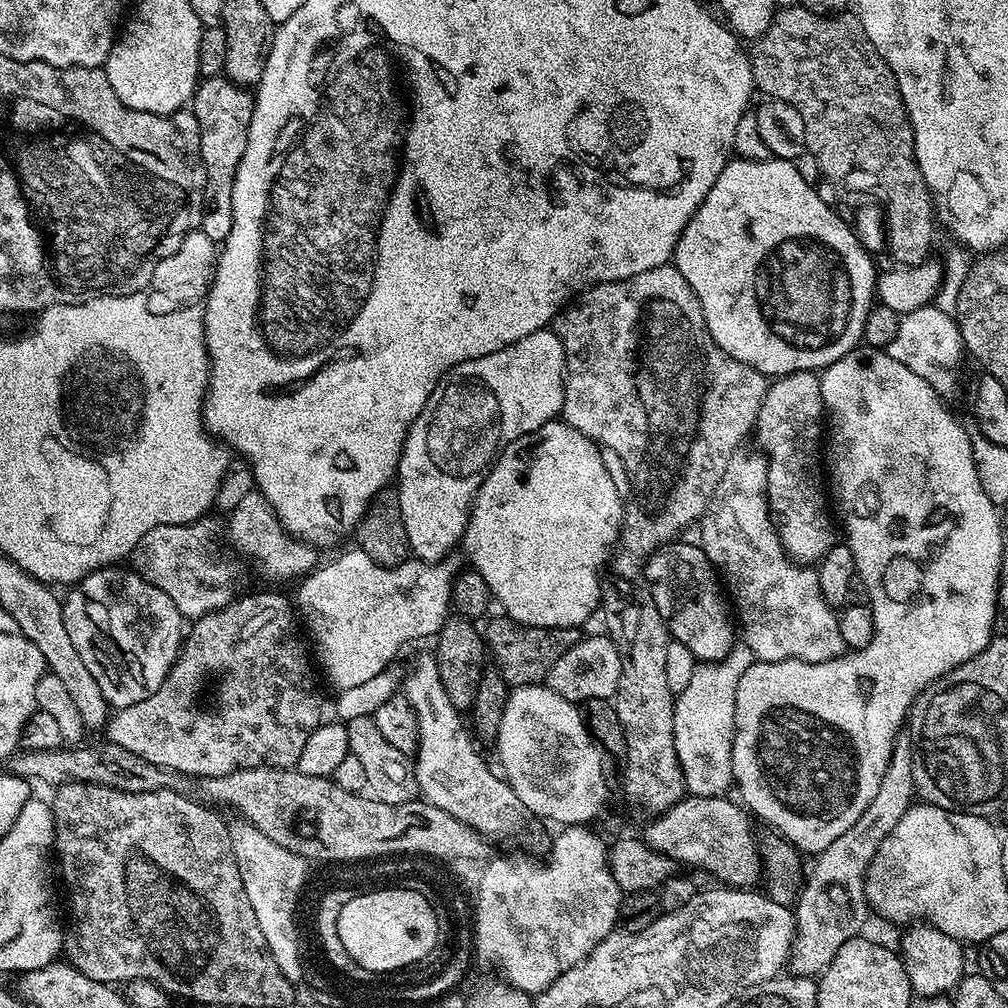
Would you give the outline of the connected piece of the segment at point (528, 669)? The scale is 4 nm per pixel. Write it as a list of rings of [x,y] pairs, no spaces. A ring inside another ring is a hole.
[[[498,616],[492,619],[484,626],[482,635],[489,655],[495,660],[499,673],[509,687],[520,687],[522,685],[541,683],[570,648],[582,638],[580,630],[575,628],[562,627],[526,627],[513,623],[511,619],[505,616]]]

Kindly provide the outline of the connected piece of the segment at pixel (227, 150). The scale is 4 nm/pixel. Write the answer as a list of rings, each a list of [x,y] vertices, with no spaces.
[[[223,74],[205,76],[192,95],[190,111],[194,118],[198,118],[202,162],[206,166],[204,213],[199,231],[204,232],[206,238],[223,242],[232,229],[234,174],[238,170],[238,162],[242,162],[242,154],[246,154],[246,138],[250,134],[250,118],[254,114],[254,96],[249,89],[235,84]]]

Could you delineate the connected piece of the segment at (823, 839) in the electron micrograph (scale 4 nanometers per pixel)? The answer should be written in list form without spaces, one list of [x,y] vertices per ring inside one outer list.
[[[858,346],[854,351],[838,358],[838,362],[823,369],[819,377],[826,413],[826,476],[830,481],[830,496],[838,516],[840,511],[840,516],[844,519],[844,528],[848,531],[846,543],[854,554],[856,574],[863,576],[868,582],[870,607],[874,618],[874,638],[870,638],[866,647],[845,651],[844,655],[836,660],[826,662],[802,662],[801,660],[753,662],[750,670],[742,674],[742,682],[738,682],[736,729],[732,743],[732,778],[735,787],[737,789],[740,787],[739,799],[743,807],[757,821],[765,820],[772,827],[770,829],[773,833],[779,834],[804,854],[807,852],[818,854],[826,850],[826,846],[830,846],[834,838],[846,834],[846,830],[850,830],[850,826],[854,826],[854,822],[862,818],[866,806],[874,802],[874,794],[878,794],[878,786],[882,786],[882,774],[886,774],[892,746],[905,727],[904,719],[907,718],[908,711],[910,713],[913,711],[920,695],[931,684],[948,672],[954,672],[958,666],[973,660],[992,643],[994,635],[992,627],[996,624],[996,612],[998,613],[996,591],[1000,577],[1000,559],[1002,546],[1006,542],[1006,536],[1000,529],[999,514],[1001,513],[990,499],[986,498],[985,491],[978,482],[971,454],[970,432],[952,417],[951,410],[944,405],[947,403],[930,386],[930,382],[906,370],[902,362],[894,362],[894,358],[890,358],[890,354],[885,349],[867,346]]]

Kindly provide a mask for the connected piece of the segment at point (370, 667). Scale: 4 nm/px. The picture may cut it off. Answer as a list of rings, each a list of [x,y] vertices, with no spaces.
[[[355,546],[349,548],[349,552],[334,557],[329,564],[321,563],[313,568],[299,581],[300,589],[294,595],[294,604],[310,637],[319,671],[322,676],[324,671],[325,678],[340,692],[350,690],[350,686],[359,686],[361,682],[374,678],[374,674],[385,671],[391,665],[388,663],[395,658],[396,651],[407,640],[435,637],[450,615],[454,581],[448,562],[409,558],[393,568],[381,568],[374,567],[370,554]]]

